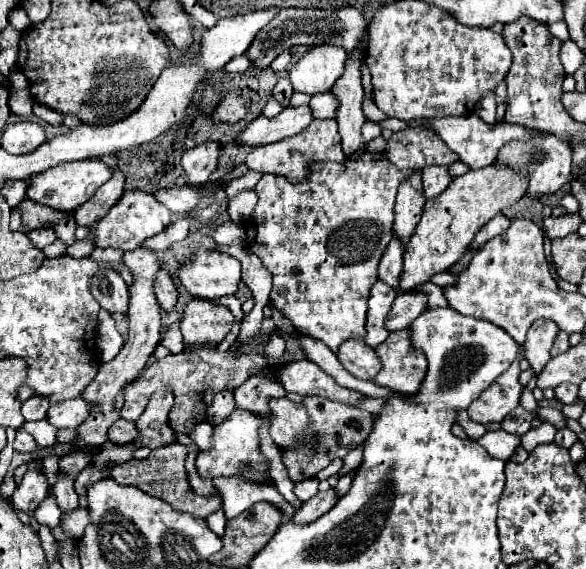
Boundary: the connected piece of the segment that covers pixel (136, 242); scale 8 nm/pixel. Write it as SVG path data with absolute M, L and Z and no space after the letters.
M126 190L122 198L116 202L116 206L106 214L106 218L100 220L100 226L96 230L96 246L100 248L118 248L122 252L140 248L148 238L160 234L168 224L172 222L170 210L162 206L152 194L144 190Z

